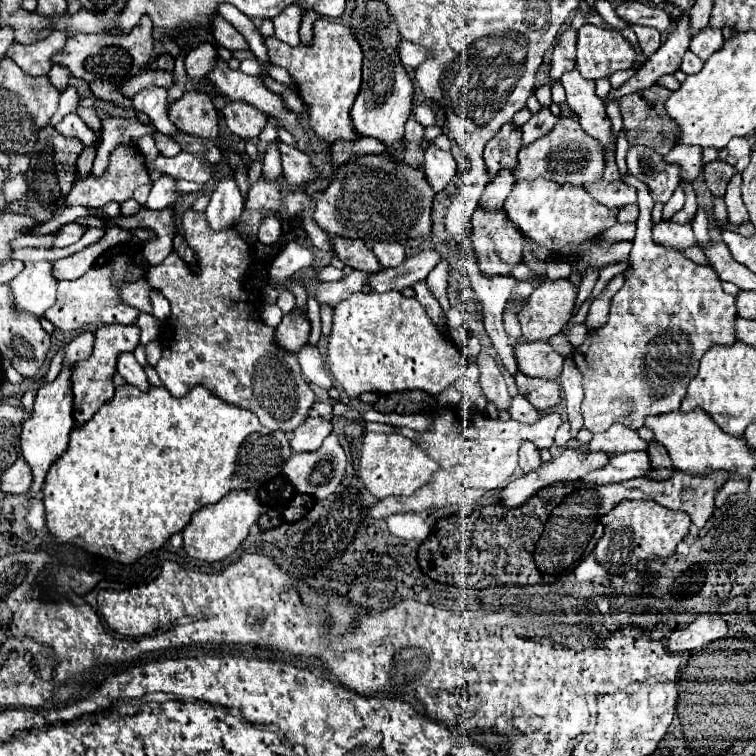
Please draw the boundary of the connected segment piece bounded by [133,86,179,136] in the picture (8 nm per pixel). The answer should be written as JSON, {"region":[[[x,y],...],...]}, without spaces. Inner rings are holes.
{"region":[[[145,88],[135,98],[133,104],[137,110],[145,112],[157,126],[157,132],[165,136],[177,136],[179,132],[171,124],[169,116],[165,114],[165,102],[167,102],[167,90],[165,88]]]}

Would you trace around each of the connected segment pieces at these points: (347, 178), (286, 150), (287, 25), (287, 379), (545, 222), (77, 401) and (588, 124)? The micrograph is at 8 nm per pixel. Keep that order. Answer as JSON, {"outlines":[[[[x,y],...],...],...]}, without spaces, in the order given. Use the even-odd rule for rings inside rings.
{"outlines":[[[[377,154],[353,158],[341,166],[331,186],[323,192],[315,206],[315,224],[331,236],[367,238],[373,242],[401,242],[431,232],[431,202],[435,192],[425,180],[423,170],[415,170],[403,160]]],[[[279,144],[283,158],[283,180],[289,188],[301,188],[303,184],[315,180],[319,176],[311,158],[305,152],[299,152],[287,144]]],[[[291,4],[285,12],[281,12],[279,16],[273,18],[275,24],[275,36],[289,44],[289,46],[297,46],[299,44],[299,24],[301,24],[301,12],[297,4]]],[[[185,210],[181,224],[187,244],[199,256],[199,274],[193,274],[175,252],[171,252],[159,266],[151,266],[147,270],[149,286],[161,290],[171,304],[171,318],[165,324],[169,340],[161,340],[163,356],[155,366],[163,386],[177,398],[185,396],[193,386],[207,386],[207,390],[219,400],[255,412],[265,428],[293,432],[309,418],[315,394],[301,376],[297,356],[283,352],[273,344],[273,328],[263,324],[259,318],[261,296],[249,294],[243,288],[243,276],[251,264],[249,244],[235,232],[235,228],[221,232],[211,230],[203,212]]],[[[543,178],[529,182],[517,182],[509,198],[505,200],[505,214],[513,224],[519,226],[525,238],[531,238],[543,246],[555,258],[567,258],[573,254],[575,246],[603,234],[607,228],[615,226],[617,212],[599,204],[589,192],[575,184],[557,184]]],[[[111,324],[103,326],[95,332],[95,344],[93,352],[87,360],[81,360],[75,364],[75,372],[71,374],[71,386],[73,386],[73,416],[75,416],[75,426],[83,426],[91,416],[111,400],[115,394],[113,386],[113,376],[117,372],[117,358],[123,352],[133,352],[139,344],[139,328],[137,326],[121,326],[121,324]]],[[[571,70],[563,74],[561,84],[567,92],[567,106],[579,118],[581,128],[589,136],[599,140],[601,152],[607,154],[611,146],[615,148],[615,138],[613,138],[611,120],[605,114],[605,104],[595,94],[595,82],[585,80],[579,74],[579,70]]]]}

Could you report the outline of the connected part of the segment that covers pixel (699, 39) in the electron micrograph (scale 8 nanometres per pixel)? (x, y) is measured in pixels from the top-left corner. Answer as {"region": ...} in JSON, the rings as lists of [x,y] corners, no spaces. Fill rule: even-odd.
{"region":[[[705,28],[705,30],[701,30],[697,36],[693,36],[689,50],[691,50],[693,54],[697,54],[703,62],[707,62],[709,56],[711,56],[713,52],[717,52],[721,46],[723,46],[723,34],[721,34],[721,30]]]}

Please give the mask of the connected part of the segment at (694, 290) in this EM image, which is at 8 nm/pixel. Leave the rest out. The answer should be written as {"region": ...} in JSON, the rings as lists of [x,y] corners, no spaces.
{"region":[[[637,178],[635,182],[629,182],[629,185],[637,189],[639,216],[635,222],[636,234],[629,256],[627,280],[611,300],[609,320],[601,328],[589,330],[585,342],[573,350],[573,362],[583,374],[585,398],[581,410],[585,428],[593,434],[605,432],[615,422],[639,430],[647,416],[679,410],[687,384],[697,374],[701,356],[715,344],[731,346],[737,340],[735,296],[723,292],[721,280],[713,268],[695,264],[678,250],[653,244],[651,211],[655,202],[646,184]]]}

